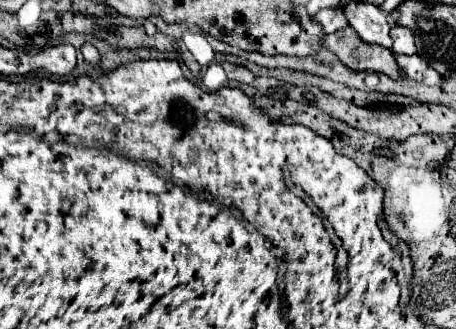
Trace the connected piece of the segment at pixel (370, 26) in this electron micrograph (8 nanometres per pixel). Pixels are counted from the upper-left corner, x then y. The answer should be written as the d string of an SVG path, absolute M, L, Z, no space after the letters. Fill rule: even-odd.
M359 1L359 3L347 5L345 17L351 29L355 29L363 41L377 43L377 45L391 49L391 43L393 43L389 37L391 27L389 27L385 11L381 11L379 7L371 3Z

